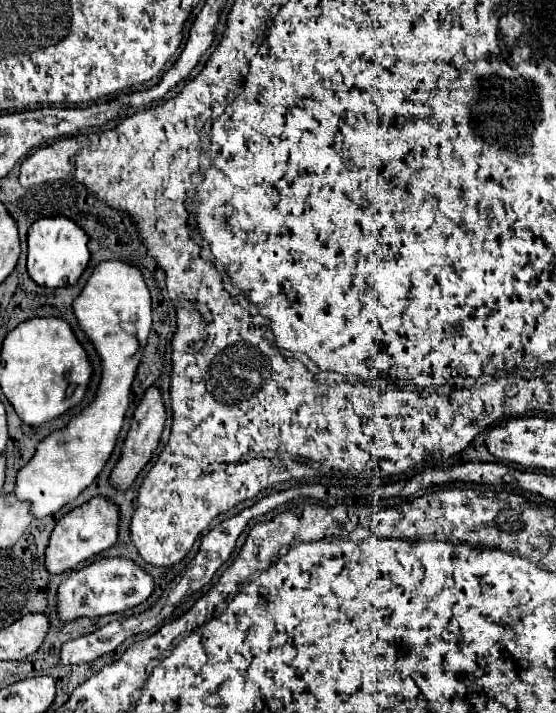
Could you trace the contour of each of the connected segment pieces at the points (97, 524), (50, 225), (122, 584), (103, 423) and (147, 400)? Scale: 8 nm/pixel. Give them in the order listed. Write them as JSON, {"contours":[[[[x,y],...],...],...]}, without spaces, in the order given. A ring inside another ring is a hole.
{"contours":[[[[95,496],[87,504],[65,514],[53,528],[53,534],[47,546],[47,558],[45,558],[47,570],[53,574],[73,570],[79,562],[89,560],[99,552],[115,546],[119,540],[119,516],[121,516],[119,506],[103,496]]],[[[41,218],[37,220],[27,234],[29,244],[29,256],[27,256],[27,270],[29,276],[39,284],[47,288],[61,288],[61,286],[73,286],[81,274],[85,272],[91,252],[89,252],[89,240],[83,228],[79,228],[69,218]]],[[[103,558],[93,564],[71,572],[59,584],[59,614],[63,620],[73,620],[79,616],[105,616],[123,612],[127,608],[143,604],[155,590],[155,580],[149,572],[137,566],[129,558]]],[[[119,260],[101,262],[93,270],[83,292],[73,302],[73,312],[101,356],[103,376],[95,400],[63,430],[57,430],[39,442],[31,462],[17,474],[15,494],[21,500],[31,502],[35,518],[55,514],[65,504],[73,502],[105,468],[119,440],[129,406],[131,384],[151,332],[151,294],[143,274],[137,266]]],[[[151,386],[151,388],[145,392],[141,404],[139,404],[137,410],[135,410],[135,416],[133,416],[133,422],[131,422],[131,428],[129,428],[129,434],[127,434],[125,444],[123,444],[121,460],[119,460],[119,464],[115,466],[115,470],[111,472],[111,482],[113,482],[113,486],[117,486],[117,488],[129,488],[129,486],[133,484],[133,480],[137,478],[137,474],[139,474],[139,472],[143,470],[143,466],[151,460],[151,454],[153,454],[153,450],[157,448],[157,444],[159,444],[163,426],[165,426],[163,394],[161,394],[161,388],[159,388],[159,386]]]]}

